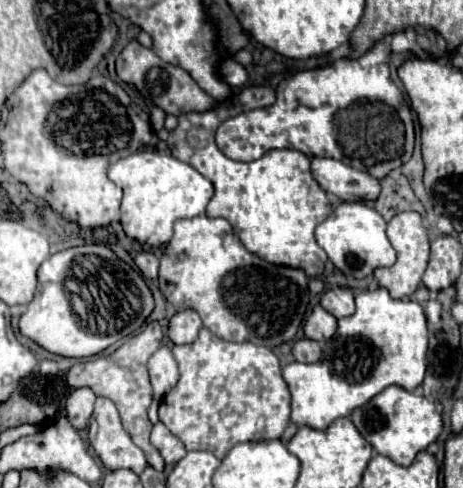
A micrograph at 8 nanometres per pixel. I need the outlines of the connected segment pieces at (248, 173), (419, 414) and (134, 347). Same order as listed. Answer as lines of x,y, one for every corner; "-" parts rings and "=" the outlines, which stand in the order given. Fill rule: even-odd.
245,87
205,113
179,115
179,125
169,133
167,145
175,159
189,163
213,183
215,195
207,205
207,215
227,219
247,251
269,263
301,267
309,277
319,277
327,255
317,245
313,233
331,213
331,203
311,175
309,157
297,149
271,149
257,161
241,163
225,157
215,143
215,131
221,121
273,103
275,91
271,87
=
391,385
367,401
363,407
351,411
351,421
357,431
371,443
371,447
379,453
389,457
397,465
411,465
419,451
425,451
429,443
437,441
443,421
441,413
435,411
435,403
431,403
423,395
415,395
399,385
=
149,323
139,335
125,341
111,355
103,355
103,357
97,357
93,361
75,363
67,373
67,383
73,389
89,387
95,391
95,395
109,397
117,405
125,431
131,435
133,443
143,449
147,463
151,467
155,467
157,471
163,471
165,461
159,455
159,451
149,443
149,433
151,433
153,425
147,417
147,409
151,405
151,399
153,399
151,393
153,391
151,391
151,383
149,383
149,373
147,373
147,359
161,347
161,343
163,343
163,329
159,327
159,323

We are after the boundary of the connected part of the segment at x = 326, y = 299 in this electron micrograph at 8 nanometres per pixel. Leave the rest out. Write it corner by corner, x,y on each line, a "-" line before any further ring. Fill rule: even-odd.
333,287
323,293
321,297
321,307
335,315
337,319
349,317
355,313
355,303
353,303
353,289
349,287

